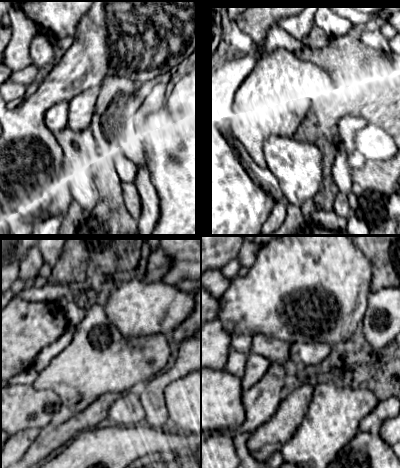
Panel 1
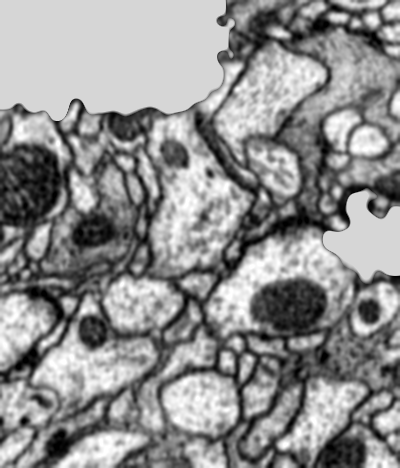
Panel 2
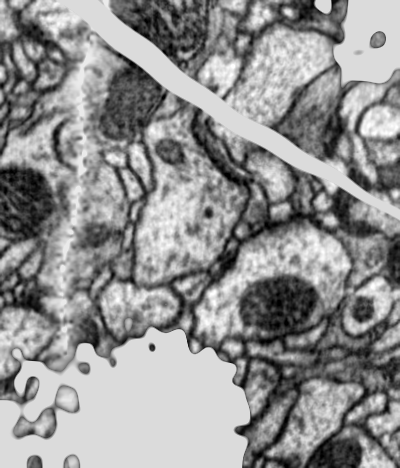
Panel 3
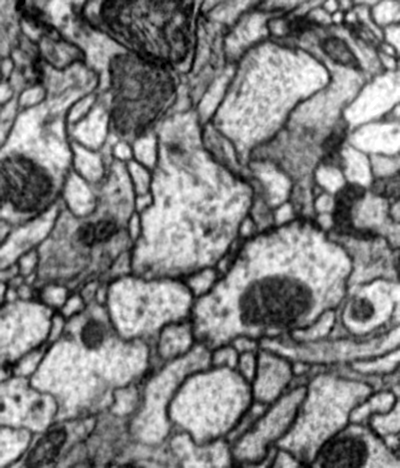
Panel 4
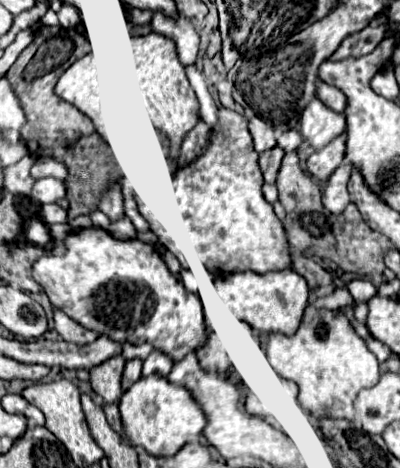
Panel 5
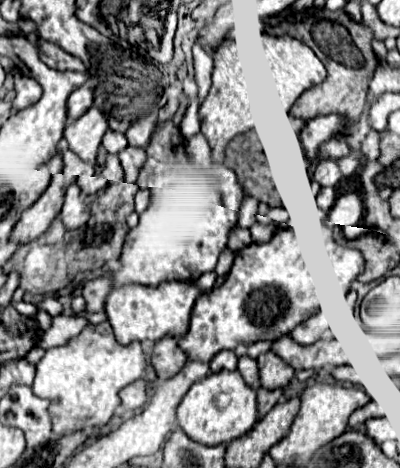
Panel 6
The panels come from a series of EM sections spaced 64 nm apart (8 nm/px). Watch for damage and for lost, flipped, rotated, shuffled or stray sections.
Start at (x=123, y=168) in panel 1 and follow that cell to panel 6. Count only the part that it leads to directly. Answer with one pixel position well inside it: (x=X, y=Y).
(x=115, y=143)

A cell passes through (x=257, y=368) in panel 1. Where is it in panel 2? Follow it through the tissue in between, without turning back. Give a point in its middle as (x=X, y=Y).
(x=248, y=361)

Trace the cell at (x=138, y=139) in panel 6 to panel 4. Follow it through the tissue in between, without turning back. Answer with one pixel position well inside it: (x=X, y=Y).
(x=145, y=150)

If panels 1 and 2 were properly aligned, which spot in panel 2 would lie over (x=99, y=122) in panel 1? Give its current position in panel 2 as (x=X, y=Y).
(x=110, y=121)

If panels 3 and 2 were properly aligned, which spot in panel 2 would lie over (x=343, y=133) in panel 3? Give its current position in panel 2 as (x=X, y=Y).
(x=337, y=148)

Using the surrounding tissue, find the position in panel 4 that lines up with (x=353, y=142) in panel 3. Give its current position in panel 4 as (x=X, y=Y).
(x=348, y=156)

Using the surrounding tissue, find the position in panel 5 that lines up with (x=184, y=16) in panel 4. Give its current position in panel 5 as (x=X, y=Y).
(x=226, y=11)

